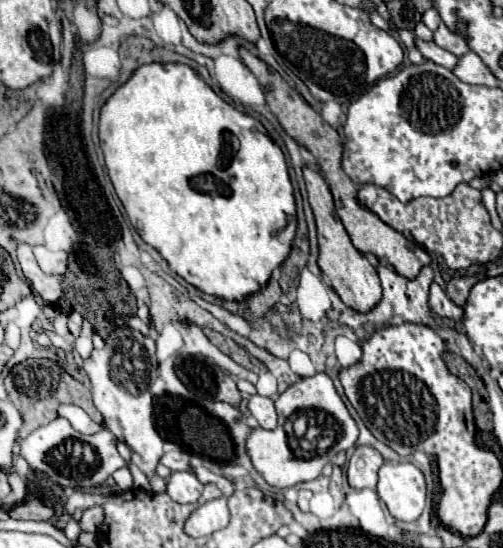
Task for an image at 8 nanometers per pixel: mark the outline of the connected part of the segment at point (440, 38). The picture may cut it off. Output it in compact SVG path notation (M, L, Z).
M439 24L439 30L433 34L433 42L445 50L449 50L451 54L455 56L463 56L469 52L469 46L467 46L467 40L465 40L465 34L459 32L451 32L445 24Z

